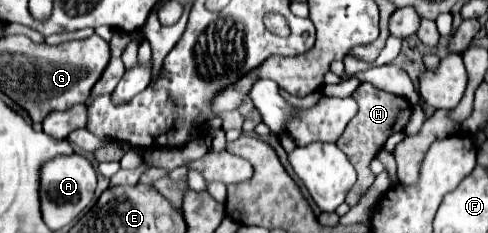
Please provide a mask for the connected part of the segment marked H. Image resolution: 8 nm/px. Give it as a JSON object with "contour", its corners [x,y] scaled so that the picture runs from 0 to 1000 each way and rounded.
{"contour":[[[738,356],[738,373],[721,399],[721,425],[734,442],[734,485],[713,528],[713,545],[705,554],[705,571],[697,579],[689,622],[709,657],[709,674],[717,682],[717,700],[725,708],[725,725],[734,742],[734,777],[717,811],[717,828],[750,828],[762,803],[762,785],[766,785],[766,751],[754,725],[758,691],[787,631],[787,614],[791,614],[799,571],[828,562],[828,545],[832,545],[832,528],[836,528],[836,511],[844,494],[844,451],[828,416],[779,391],[766,365],[758,365],[758,356]]]}

